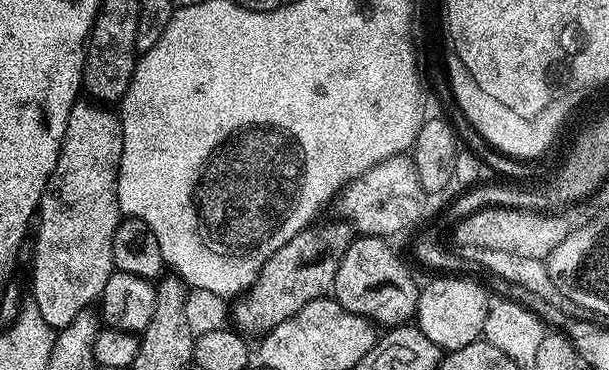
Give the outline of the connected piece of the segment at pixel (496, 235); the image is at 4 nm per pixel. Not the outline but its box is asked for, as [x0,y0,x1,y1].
[453,202,587,260]

